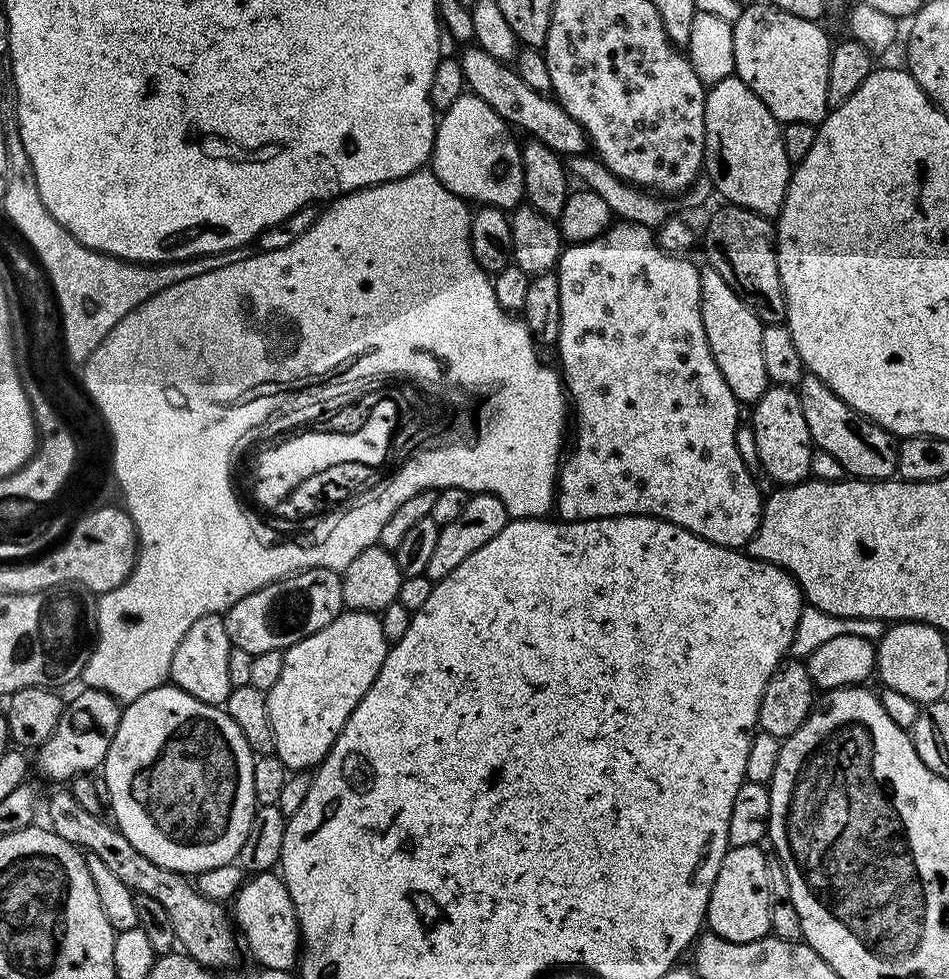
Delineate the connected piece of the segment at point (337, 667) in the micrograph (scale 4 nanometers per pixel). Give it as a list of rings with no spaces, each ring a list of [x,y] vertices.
[[[345,610],[335,616],[322,630],[302,638],[284,652],[282,678],[274,682],[268,697],[268,716],[272,722],[274,752],[284,767],[289,770],[312,770],[325,760],[331,752],[342,726],[358,706],[358,702],[370,690],[374,678],[388,657],[390,645],[382,634],[379,615],[370,612]]]

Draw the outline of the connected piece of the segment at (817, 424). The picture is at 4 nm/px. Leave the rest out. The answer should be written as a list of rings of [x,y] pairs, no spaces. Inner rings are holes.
[[[804,375],[799,382],[798,391],[802,402],[802,414],[806,414],[806,426],[810,426],[813,445],[819,451],[834,454],[834,458],[838,458],[838,462],[849,477],[886,480],[897,475],[898,448],[889,433],[877,424],[861,422],[854,418],[844,400],[835,396],[817,376]]]

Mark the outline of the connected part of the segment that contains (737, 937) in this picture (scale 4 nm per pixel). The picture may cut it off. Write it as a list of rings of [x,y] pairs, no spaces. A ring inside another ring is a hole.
[[[760,844],[729,847],[712,887],[706,917],[707,927],[735,944],[755,945],[755,940],[756,943],[763,941],[772,931],[772,883],[768,869],[770,856],[762,849]]]

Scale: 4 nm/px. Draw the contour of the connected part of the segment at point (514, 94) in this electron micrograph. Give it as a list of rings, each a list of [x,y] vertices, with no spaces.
[[[468,47],[464,53],[459,53],[458,59],[465,85],[470,89],[471,95],[482,98],[482,102],[489,104],[513,129],[521,128],[522,131],[529,132],[529,137],[541,140],[556,152],[580,154],[589,147],[590,141],[584,127],[570,116],[559,100],[534,90],[534,86],[526,86],[515,67],[509,66],[505,61],[486,54],[486,50],[481,48]]]

